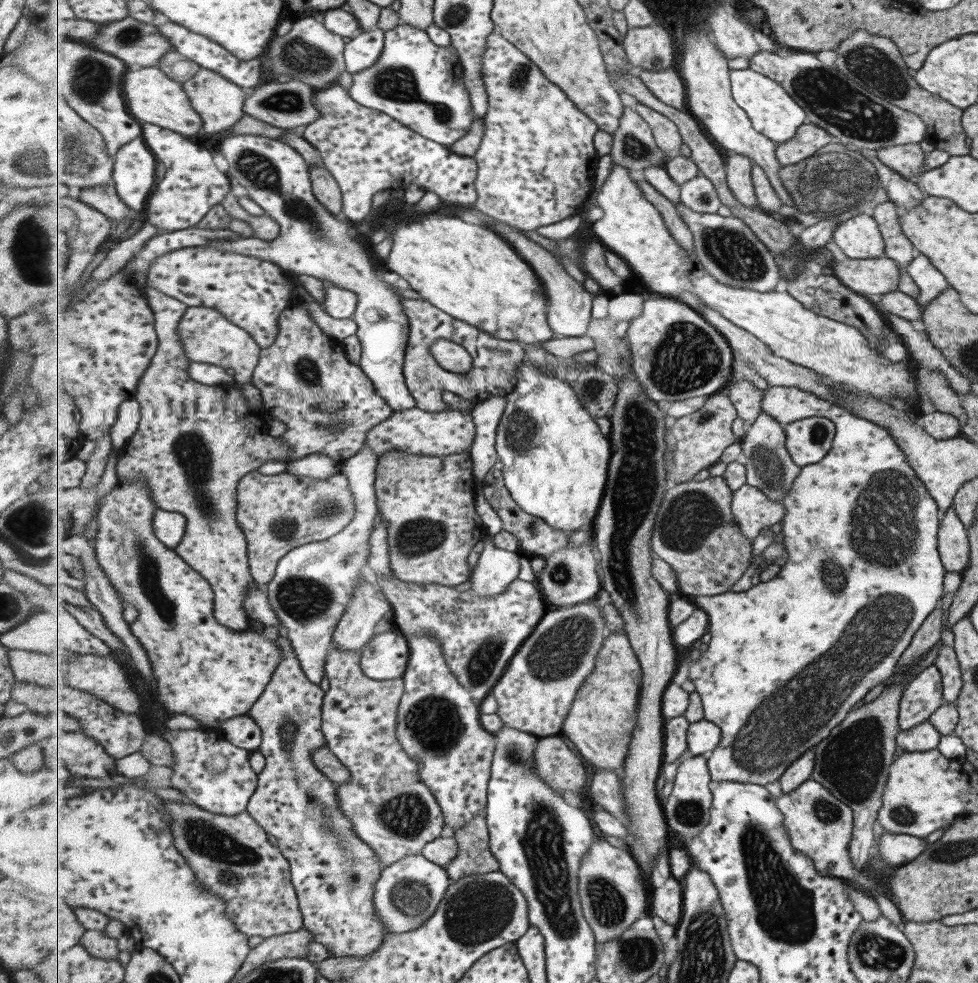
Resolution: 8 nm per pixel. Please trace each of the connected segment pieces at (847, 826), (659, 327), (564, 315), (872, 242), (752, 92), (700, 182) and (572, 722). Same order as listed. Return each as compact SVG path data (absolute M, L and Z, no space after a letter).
M813 779L806 780L799 785L799 788L783 793L777 798L777 804L786 815L786 829L792 844L799 852L814 860L817 871L823 875L839 879L848 878L858 884L866 884L878 904L880 914L886 916L891 924L901 930L905 921L899 916L896 906L889 902L885 895L885 888L878 887L874 879L867 879L865 874L852 867L848 855L852 831L852 810Z
M653 294L643 312L629 322L627 339L634 354L636 375L657 402L677 402L717 394L733 380L734 350L722 332L691 306L669 296Z
M496 220L500 223L488 223L491 229L499 233L513 248L518 250L518 253L531 265L535 272L538 272L539 280L543 284L545 290L545 296L549 300L549 306L547 306L547 322L553 330L553 334L558 337L575 337L585 336L588 334L588 328L592 321L594 294L587 292L583 283L577 282L565 267L561 261L549 250L545 250L543 246L533 242L529 236L521 233L519 228L511 226L501 220Z
M862 212L838 223L832 240L849 258L878 258L884 254L884 242L877 222Z
M749 67L740 70L733 69L731 88L734 100L748 112L754 127L778 144L790 142L798 134L800 127L808 122L806 109L791 97L781 84L755 69Z
M700 174L685 184L681 184L681 203L695 209L695 212L719 212L722 199L710 178Z
M612 633L607 636L605 642L605 646L597 655L595 670L584 682L584 686L580 688L579 695L575 699L575 706L571 708L569 718L567 718L561 734L565 734L575 744L579 754L589 761L595 769L608 769L621 775L626 768L626 758L630 754L632 736L638 726L644 672L638 654L625 633Z

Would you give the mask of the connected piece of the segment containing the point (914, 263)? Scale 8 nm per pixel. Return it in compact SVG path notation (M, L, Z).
M915 253L904 271L919 288L919 297L915 300L922 307L949 287L945 277L926 256L923 256L923 253Z

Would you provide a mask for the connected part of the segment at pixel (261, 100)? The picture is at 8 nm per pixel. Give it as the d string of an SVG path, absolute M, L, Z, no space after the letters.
M267 80L259 87L248 92L245 110L247 115L254 116L279 128L302 129L320 119L319 109L314 105L314 96L315 90L310 85L299 82L299 80L289 82Z

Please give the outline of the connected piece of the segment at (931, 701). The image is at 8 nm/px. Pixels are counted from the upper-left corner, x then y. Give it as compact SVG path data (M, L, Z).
M929 665L902 690L898 704L898 727L907 730L927 721L942 703L940 672L935 665Z

